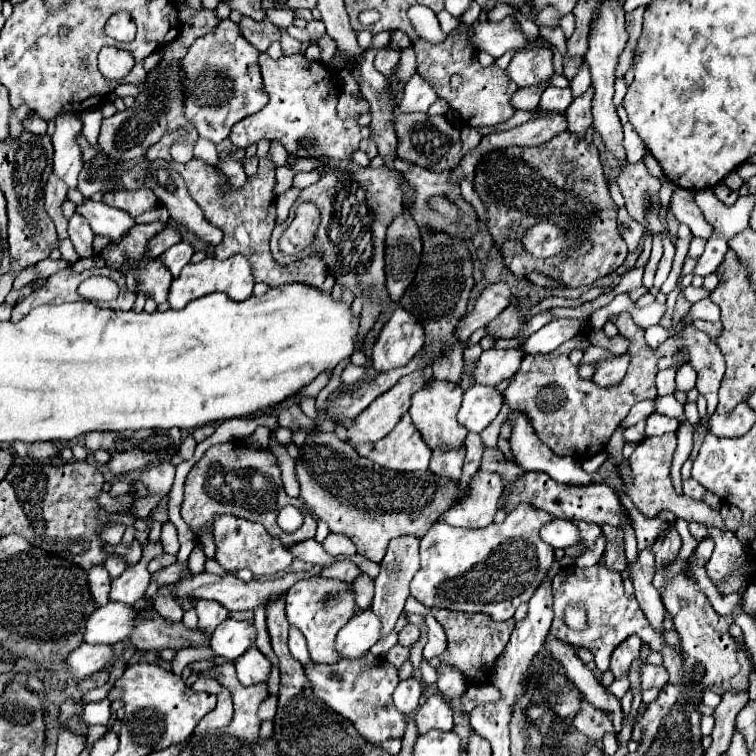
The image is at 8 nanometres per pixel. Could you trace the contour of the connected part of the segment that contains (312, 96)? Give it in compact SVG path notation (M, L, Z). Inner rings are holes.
M262 53L260 55L260 69L262 69L264 87L270 95L270 103L260 113L246 117L246 119L238 121L232 127L232 133L230 133L232 143L240 149L246 149L248 145L258 143L262 139L280 141L284 145L284 149L288 151L288 155L310 157L310 159L320 161L320 165L316 167L316 171L320 173L320 179L312 187L302 189L296 200L298 204L302 201L314 201L322 211L318 237L314 241L316 255L320 255L326 261L328 273L336 279L336 283L340 283L344 287L350 287L350 291L360 291L362 299L380 301L382 311L386 311L388 305L390 305L390 295L386 291L384 247L386 247L386 229L390 227L394 217L402 213L402 191L400 191L398 173L388 169L388 167L378 167L378 169L360 167L350 159L352 153L358 149L358 143L360 143L362 135L366 133L366 137L368 137L370 129L368 127L362 129L356 123L358 117L346 119L346 121L338 119L336 103L338 103L338 97L340 97L340 89L338 89L336 73L330 67L326 67L320 61L312 63L304 55L272 59L266 53Z

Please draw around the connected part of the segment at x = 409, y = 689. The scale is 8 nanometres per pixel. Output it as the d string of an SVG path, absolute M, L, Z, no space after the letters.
M406 679L406 681L400 681L394 691L394 705L400 713L412 715L420 703L420 697L422 697L420 683L416 679Z

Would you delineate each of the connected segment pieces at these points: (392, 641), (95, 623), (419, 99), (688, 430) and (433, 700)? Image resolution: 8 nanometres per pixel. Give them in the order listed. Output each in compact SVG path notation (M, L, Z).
M392 630L386 637L381 638L370 649L375 656L384 656L390 648L392 648L398 642L398 633Z
M106 603L104 607L98 607L86 621L84 629L84 641L90 645L106 643L114 645L118 641L124 641L136 625L134 609L126 609L126 605L118 603Z
M418 73L408 81L408 85L404 87L404 97L400 103L400 111L402 113L414 113L414 111L422 111L426 113L428 107L438 99L438 95L434 93L432 85L428 85L428 81L424 81L422 77L418 77Z
M685 420L680 429L678 429L678 447L674 451L674 457L672 457L672 467L670 467L670 477L672 477L672 483L674 483L674 489L678 493L682 493L682 477L680 477L680 467L682 463L688 459L690 451L692 451L692 431L694 427Z
M440 695L428 697L426 703L416 711L414 719L416 719L416 725L418 725L418 733L426 733L430 729L450 731L454 727L452 709L446 703L446 699L442 699Z

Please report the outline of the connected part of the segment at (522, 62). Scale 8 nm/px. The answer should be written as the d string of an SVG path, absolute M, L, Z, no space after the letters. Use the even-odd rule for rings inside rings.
M550 49L516 51L510 65L506 67L506 75L518 87L530 87L542 81L550 81L550 77L554 75L552 51Z

